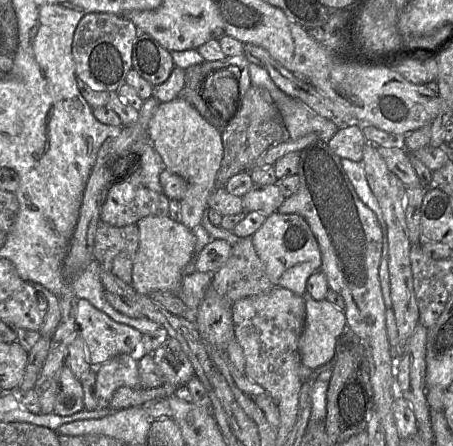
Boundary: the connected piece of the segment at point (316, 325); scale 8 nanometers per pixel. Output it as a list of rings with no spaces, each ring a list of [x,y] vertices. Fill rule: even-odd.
[[[304,295],[306,317],[298,343],[301,364],[316,370],[333,361],[337,344],[346,329],[344,310],[327,300]]]

